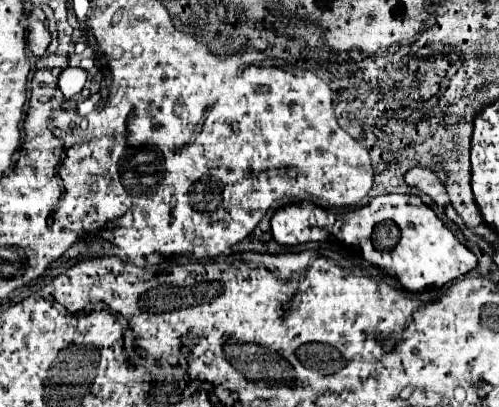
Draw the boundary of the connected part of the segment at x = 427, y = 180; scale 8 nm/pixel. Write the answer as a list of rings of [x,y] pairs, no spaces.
[[[413,167],[405,173],[405,183],[409,187],[415,187],[419,191],[423,191],[425,195],[429,195],[437,207],[445,209],[449,205],[449,197],[447,191],[443,187],[443,183],[435,177],[435,173],[431,169],[421,169],[421,167]]]

